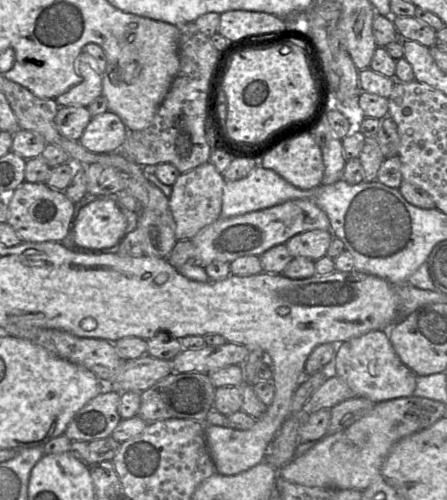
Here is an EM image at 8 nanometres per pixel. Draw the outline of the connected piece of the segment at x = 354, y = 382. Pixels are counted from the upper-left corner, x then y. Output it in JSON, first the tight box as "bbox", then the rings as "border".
{"bbox":[331,330,417,403],"border":[[[388,330],[368,332],[337,345],[331,374],[342,379],[356,397],[373,403],[413,396],[417,375],[402,363],[395,352]]]}

